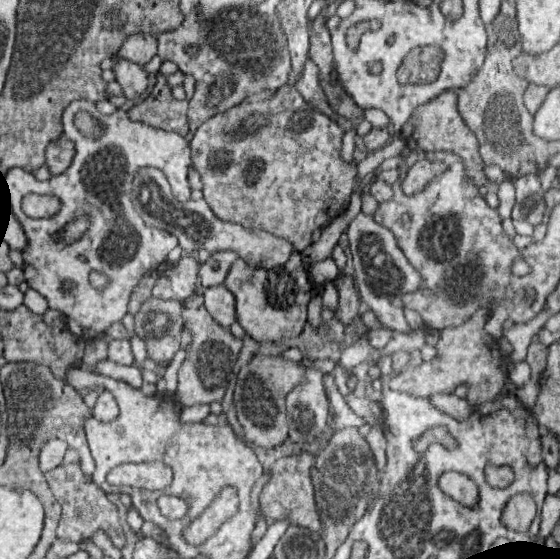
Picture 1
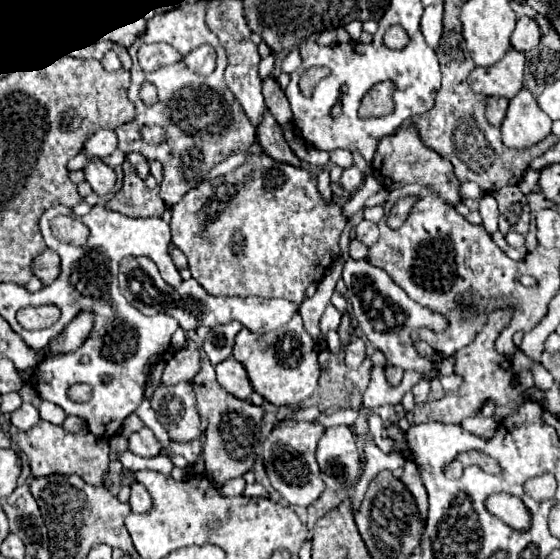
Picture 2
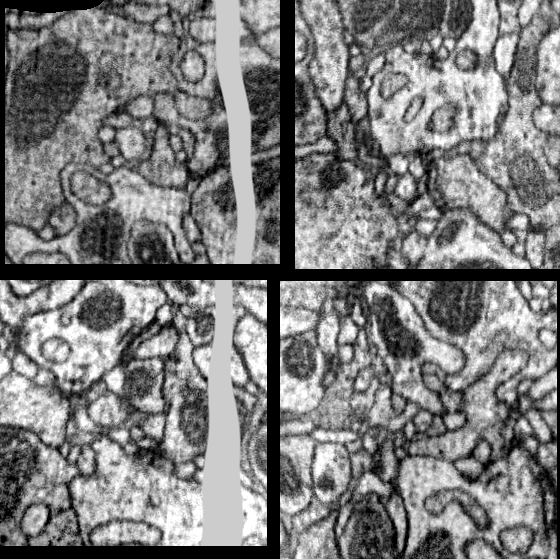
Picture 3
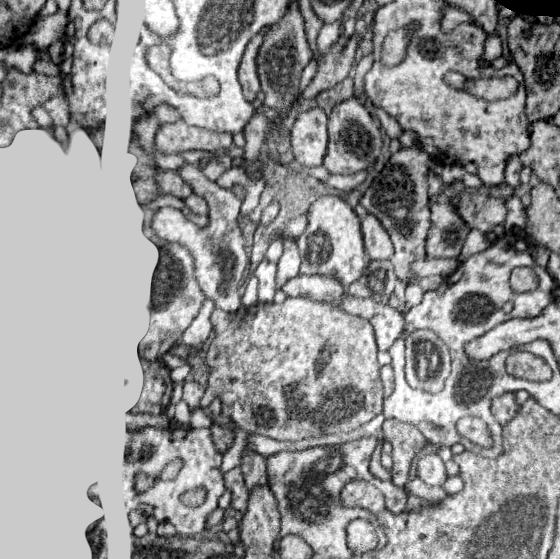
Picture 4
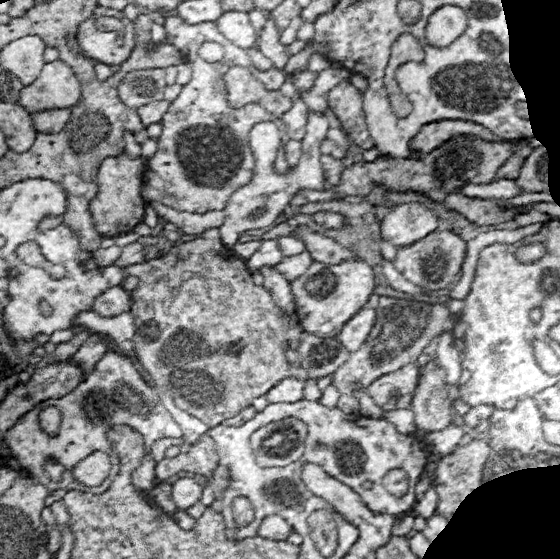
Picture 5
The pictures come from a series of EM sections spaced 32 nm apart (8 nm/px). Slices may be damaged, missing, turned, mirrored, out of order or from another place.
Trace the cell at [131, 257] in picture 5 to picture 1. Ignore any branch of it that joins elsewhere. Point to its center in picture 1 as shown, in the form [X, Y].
[377, 138]

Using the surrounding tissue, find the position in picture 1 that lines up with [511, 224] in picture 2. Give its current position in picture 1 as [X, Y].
[525, 213]

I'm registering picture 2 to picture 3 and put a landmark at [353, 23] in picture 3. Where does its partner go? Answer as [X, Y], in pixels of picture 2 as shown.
[256, 26]

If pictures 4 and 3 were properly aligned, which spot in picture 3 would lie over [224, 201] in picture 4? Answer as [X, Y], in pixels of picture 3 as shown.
[407, 390]

